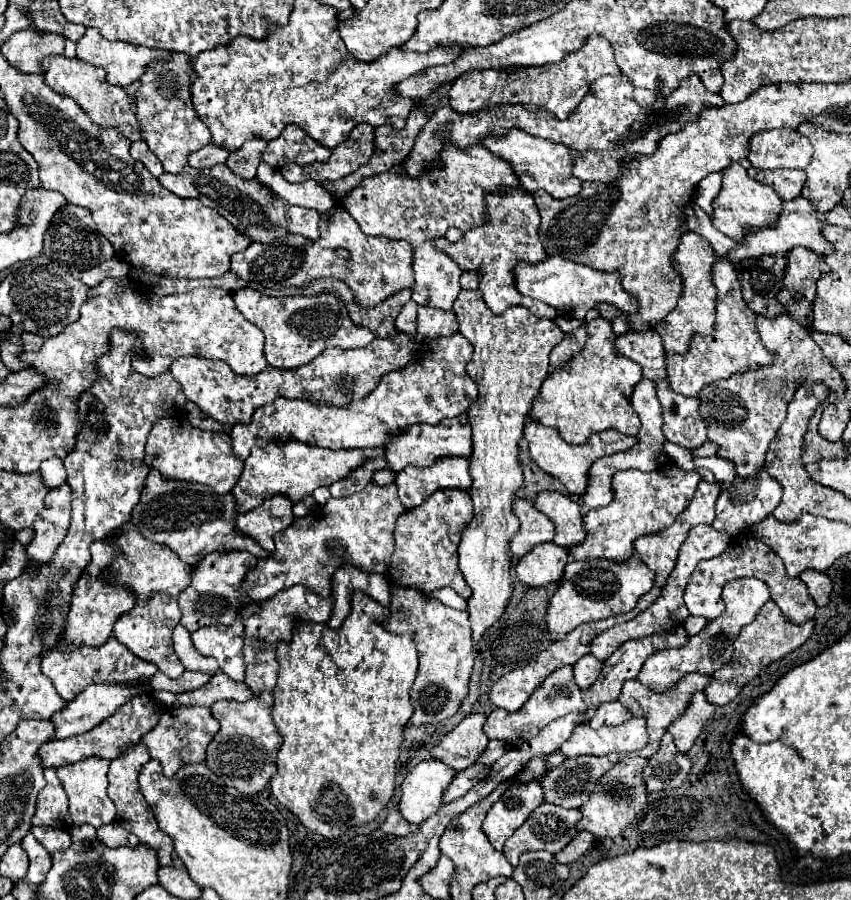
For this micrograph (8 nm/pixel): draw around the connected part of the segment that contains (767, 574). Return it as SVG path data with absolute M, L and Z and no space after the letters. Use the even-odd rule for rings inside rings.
M741 533L737 537L731 539L729 549L715 559L707 559L707 561L699 561L699 565L695 567L687 587L685 587L685 605L689 609L691 615L701 615L705 619L715 619L723 613L725 605L721 599L721 591L725 587L725 583L739 579L739 577L757 577L759 581L763 581L769 591L771 591L771 599L779 605L779 609L787 615L793 617L793 621L809 621L813 619L817 605L815 601L809 597L805 583L799 577L789 577L785 573L783 561L761 541L757 541L751 533Z

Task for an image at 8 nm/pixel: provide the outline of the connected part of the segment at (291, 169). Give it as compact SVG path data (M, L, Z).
M369 123L357 125L353 133L349 135L349 141L345 145L337 145L337 149L331 151L331 157L321 165L283 165L281 173L289 183L301 183L307 179L313 181L339 181L345 175L357 171L361 165L369 161L375 149L375 127Z

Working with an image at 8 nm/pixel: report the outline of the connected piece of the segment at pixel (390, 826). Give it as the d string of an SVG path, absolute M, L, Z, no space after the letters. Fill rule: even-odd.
M391 811L385 819L385 825L381 825L381 829L389 835L409 835L413 831L411 823L407 823L399 811Z

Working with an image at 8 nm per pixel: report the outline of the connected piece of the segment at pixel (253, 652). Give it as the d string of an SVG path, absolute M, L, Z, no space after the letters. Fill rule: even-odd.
M293 585L289 589L283 589L281 593L273 595L267 601L261 603L253 603L249 607L245 607L241 611L241 621L243 621L243 657L245 657L245 683L255 691L273 691L275 681L277 681L277 659L275 659L275 651L277 651L277 643L285 641L289 643L293 637L293 629L297 621L303 623L327 623L331 617L331 609L333 609L333 597L319 597L313 591L305 589L303 585Z

